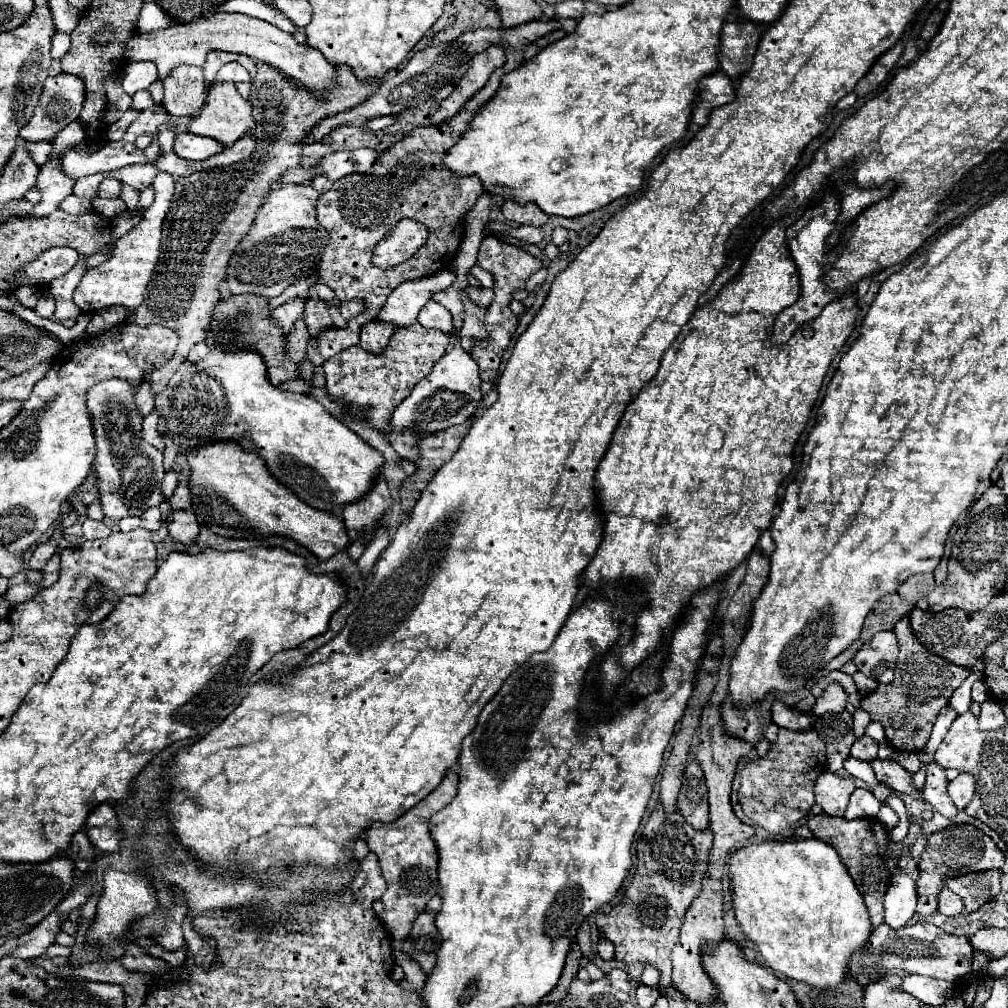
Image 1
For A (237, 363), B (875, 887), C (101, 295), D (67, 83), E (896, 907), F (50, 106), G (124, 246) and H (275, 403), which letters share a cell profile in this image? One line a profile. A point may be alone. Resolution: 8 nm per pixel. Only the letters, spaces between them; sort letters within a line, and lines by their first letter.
A H
B
C G
D F
E

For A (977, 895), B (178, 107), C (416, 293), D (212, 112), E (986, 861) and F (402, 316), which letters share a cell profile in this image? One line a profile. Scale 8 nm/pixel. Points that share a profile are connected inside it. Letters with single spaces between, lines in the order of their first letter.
A
B
C F
D
E

